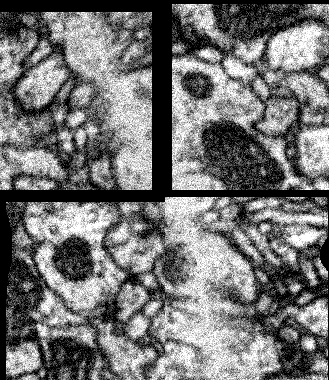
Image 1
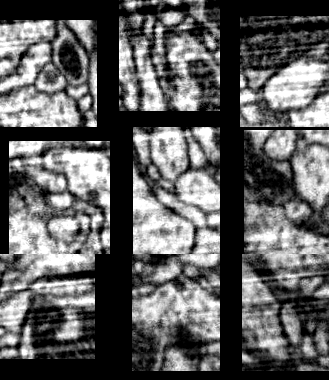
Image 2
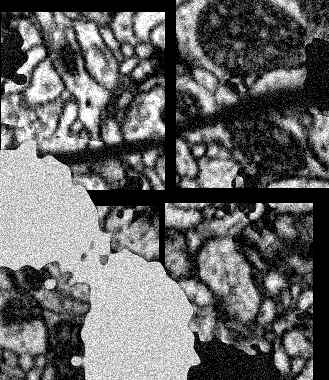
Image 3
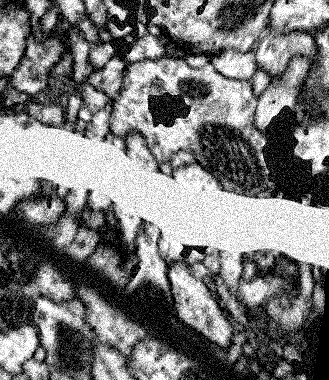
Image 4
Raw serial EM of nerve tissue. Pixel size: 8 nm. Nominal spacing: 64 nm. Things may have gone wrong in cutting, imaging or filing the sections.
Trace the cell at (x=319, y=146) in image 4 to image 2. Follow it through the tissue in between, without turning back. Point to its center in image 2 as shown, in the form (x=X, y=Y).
(x=321, y=174)

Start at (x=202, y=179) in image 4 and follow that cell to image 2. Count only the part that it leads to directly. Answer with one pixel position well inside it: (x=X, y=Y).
(x=196, y=187)

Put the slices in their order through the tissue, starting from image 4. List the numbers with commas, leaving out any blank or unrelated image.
4, 1, 3, 2

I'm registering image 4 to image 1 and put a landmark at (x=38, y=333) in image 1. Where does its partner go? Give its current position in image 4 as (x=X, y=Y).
(x=38, y=316)

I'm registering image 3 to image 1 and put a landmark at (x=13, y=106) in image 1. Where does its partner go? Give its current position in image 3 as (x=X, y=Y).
(x=8, y=114)

